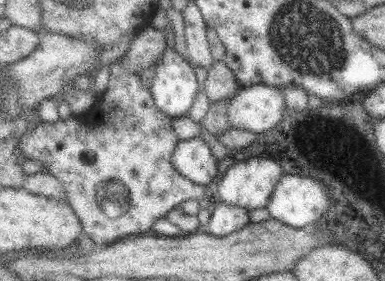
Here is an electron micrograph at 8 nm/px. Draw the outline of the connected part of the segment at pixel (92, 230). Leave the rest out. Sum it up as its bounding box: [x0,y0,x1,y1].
[18,59,207,245]

